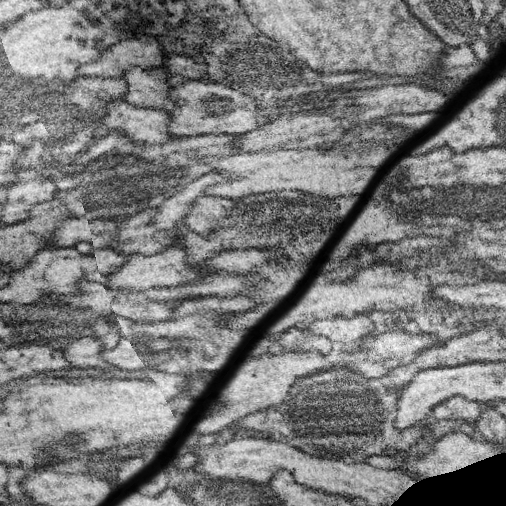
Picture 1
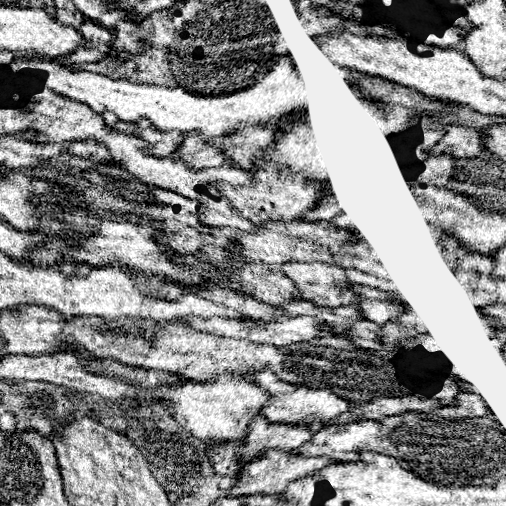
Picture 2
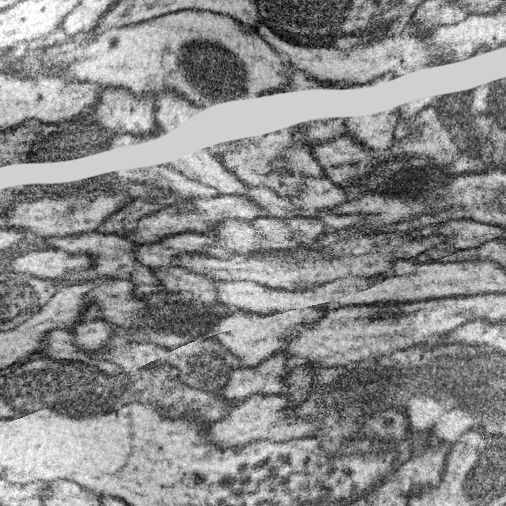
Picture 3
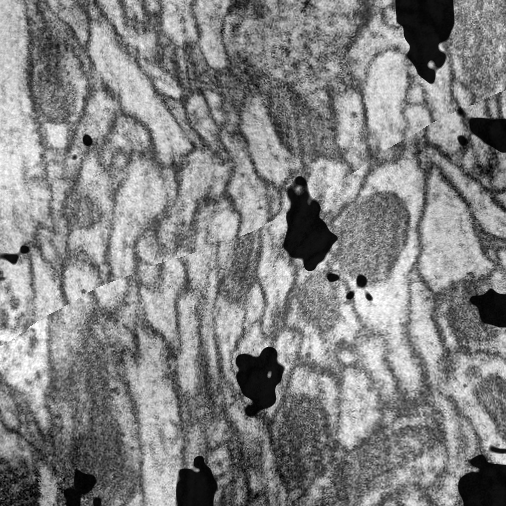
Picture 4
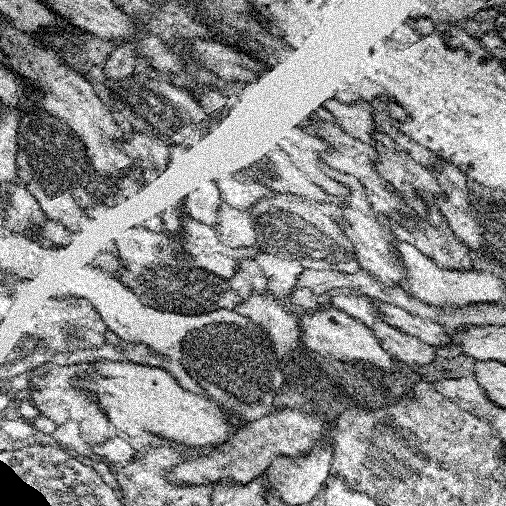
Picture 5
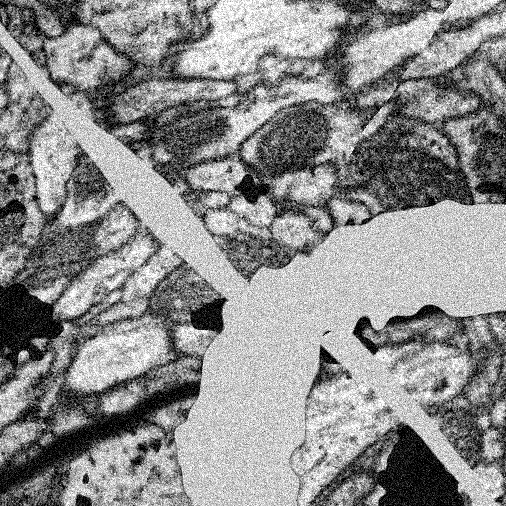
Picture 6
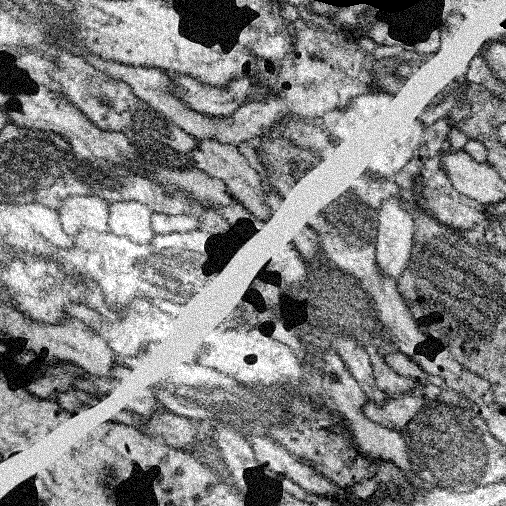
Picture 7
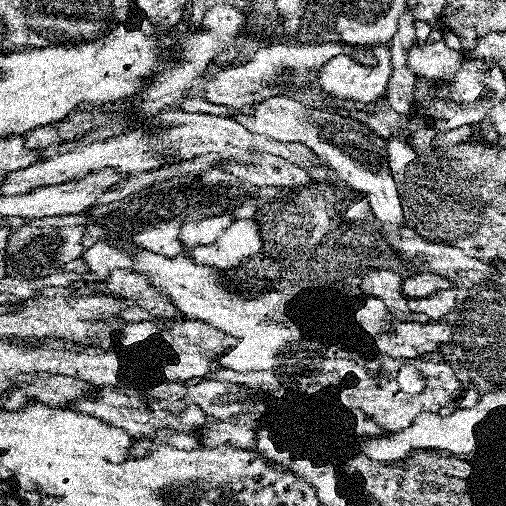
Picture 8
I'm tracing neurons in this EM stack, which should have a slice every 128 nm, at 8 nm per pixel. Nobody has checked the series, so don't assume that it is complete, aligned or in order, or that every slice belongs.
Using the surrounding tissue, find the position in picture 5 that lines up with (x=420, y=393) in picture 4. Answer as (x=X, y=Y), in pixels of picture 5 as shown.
(x=79, y=294)

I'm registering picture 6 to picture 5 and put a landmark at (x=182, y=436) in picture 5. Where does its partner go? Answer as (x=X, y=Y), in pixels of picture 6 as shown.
(x=171, y=45)

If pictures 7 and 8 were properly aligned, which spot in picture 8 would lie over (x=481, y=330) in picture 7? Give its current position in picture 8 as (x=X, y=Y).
(x=477, y=226)

